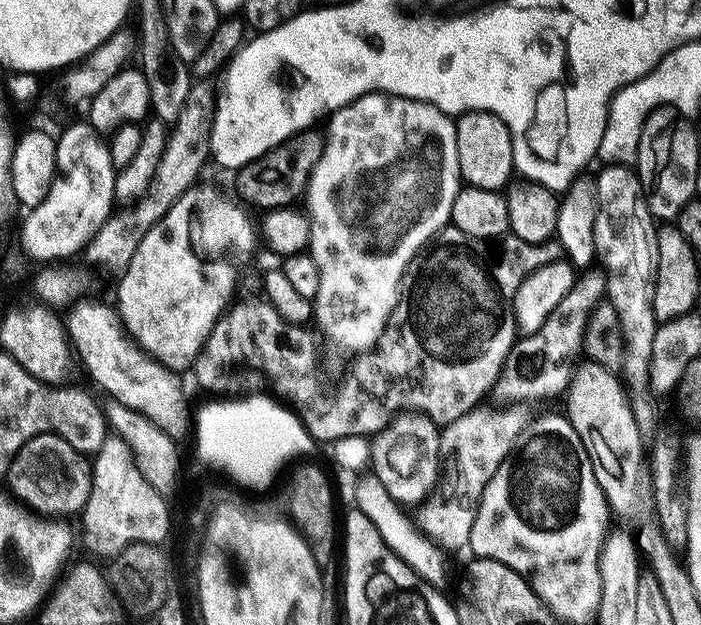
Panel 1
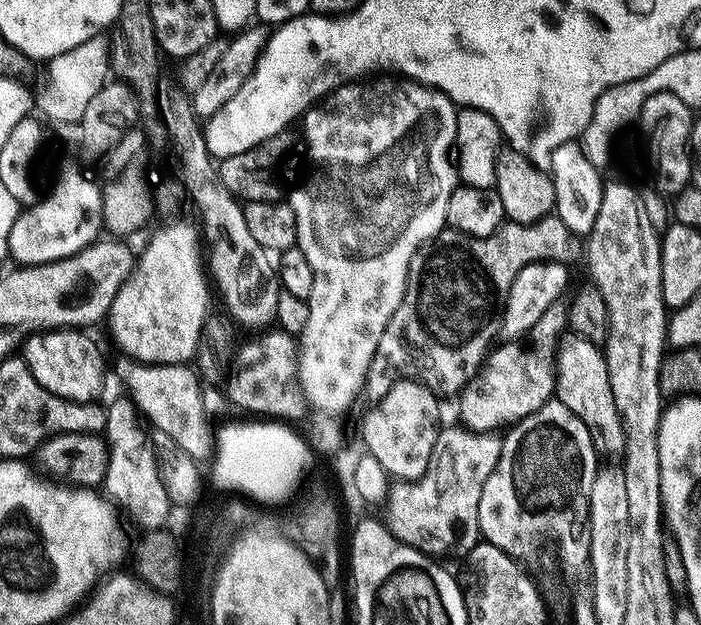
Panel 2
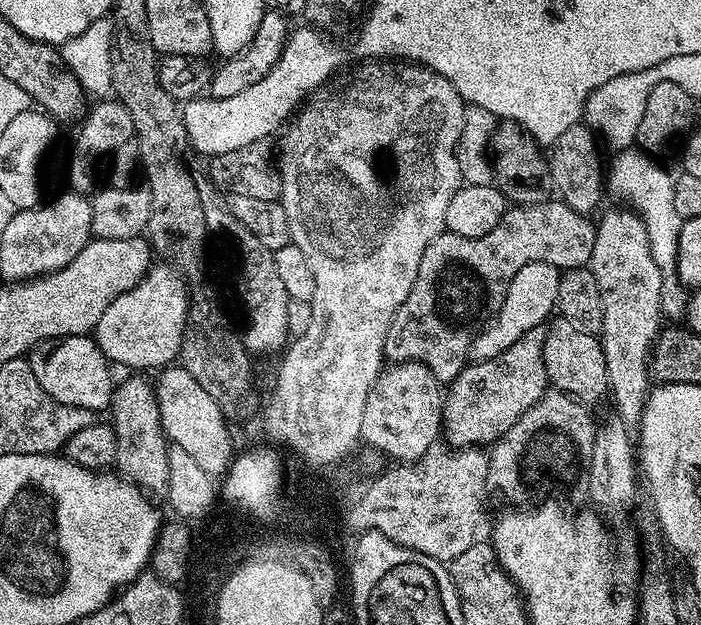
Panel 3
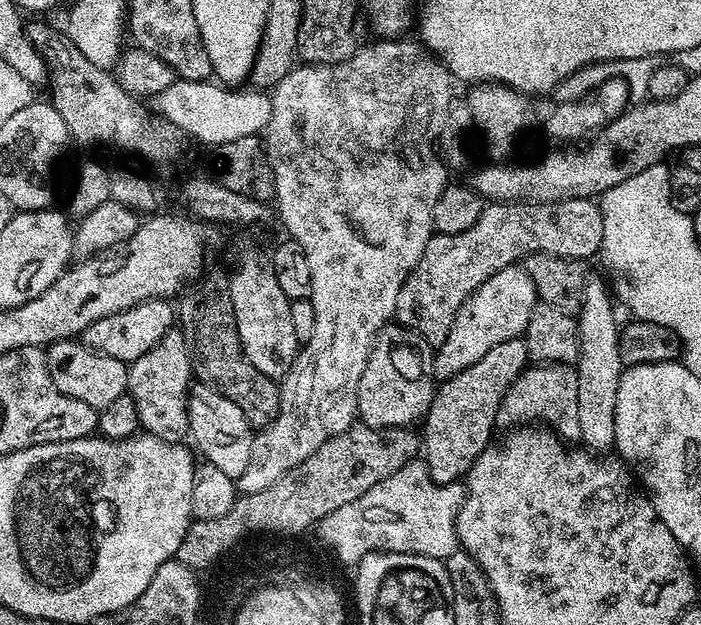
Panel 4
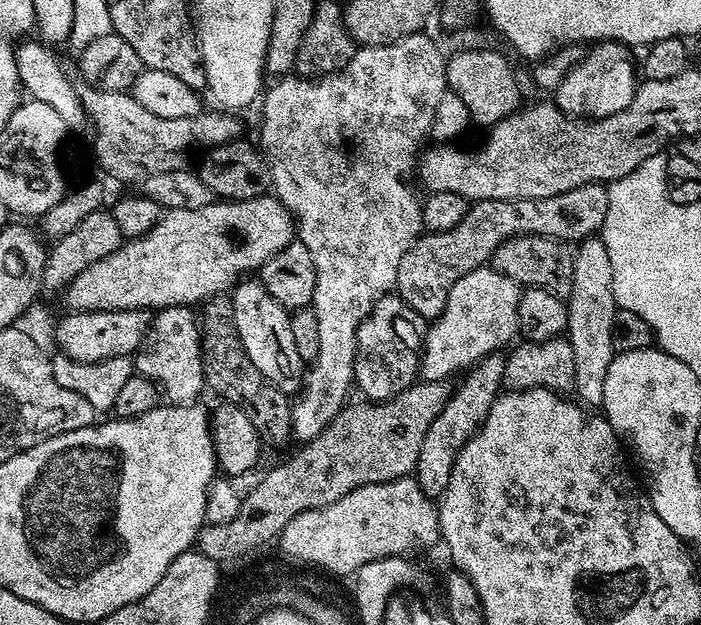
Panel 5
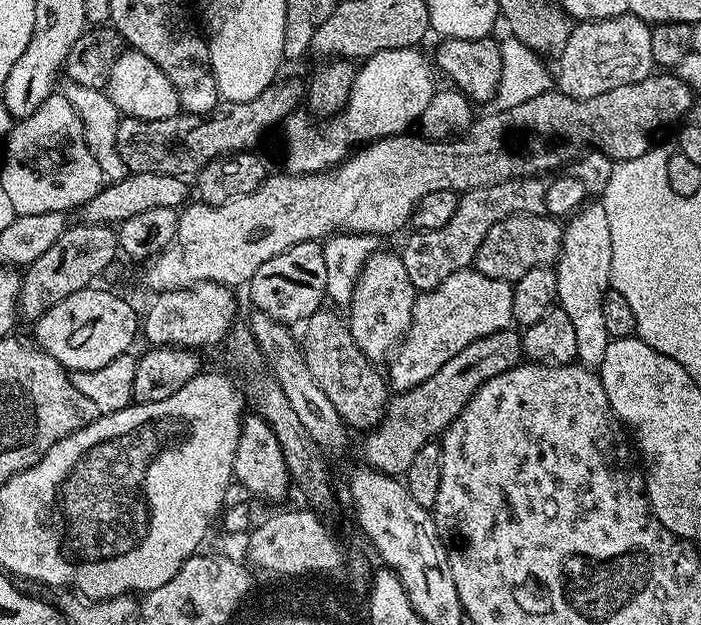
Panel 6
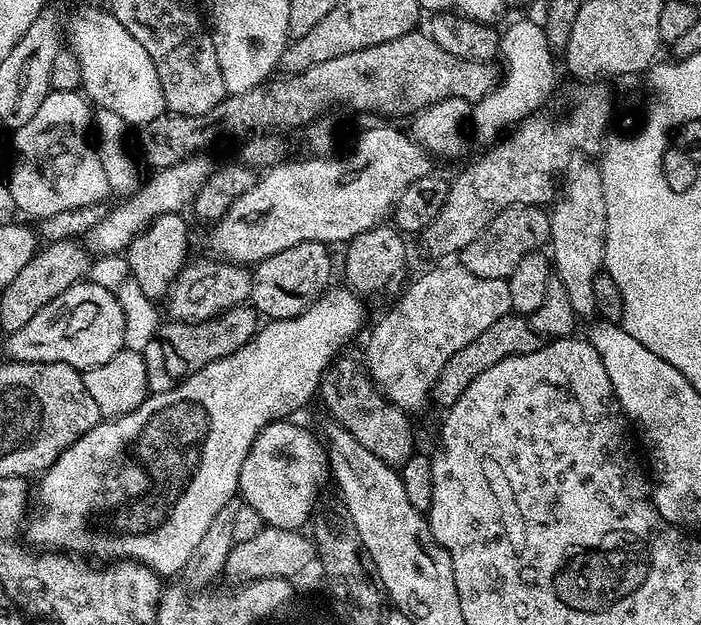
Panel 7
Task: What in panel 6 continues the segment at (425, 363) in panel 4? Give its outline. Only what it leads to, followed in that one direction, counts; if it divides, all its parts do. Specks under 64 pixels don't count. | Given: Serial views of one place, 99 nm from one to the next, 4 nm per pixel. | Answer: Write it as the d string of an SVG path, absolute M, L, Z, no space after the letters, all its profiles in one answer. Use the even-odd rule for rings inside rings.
M377 250L372 253L356 280L350 307L347 309L348 316L346 315L348 333L352 335L352 341L362 350L362 354L366 354L368 360L383 361L404 339L412 321L417 295L418 291L410 280L403 255L399 251Z

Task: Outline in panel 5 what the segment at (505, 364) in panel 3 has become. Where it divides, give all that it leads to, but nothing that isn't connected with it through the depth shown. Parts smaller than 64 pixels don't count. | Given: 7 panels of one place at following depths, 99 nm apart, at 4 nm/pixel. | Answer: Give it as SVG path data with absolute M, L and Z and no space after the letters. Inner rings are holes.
M493 354L484 357L463 377L464 381L455 387L448 397L446 406L430 422L430 430L426 430L426 438L422 438L422 450L418 454L414 478L420 483L420 489L428 496L440 498L450 482L451 471L454 470L455 460L459 452L475 433L486 422L491 406L502 392L504 384L505 357Z

